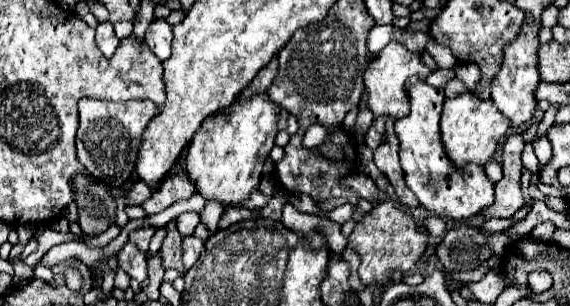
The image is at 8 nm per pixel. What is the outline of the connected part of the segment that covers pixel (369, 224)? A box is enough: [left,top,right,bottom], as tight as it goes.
[348,198,428,286]

